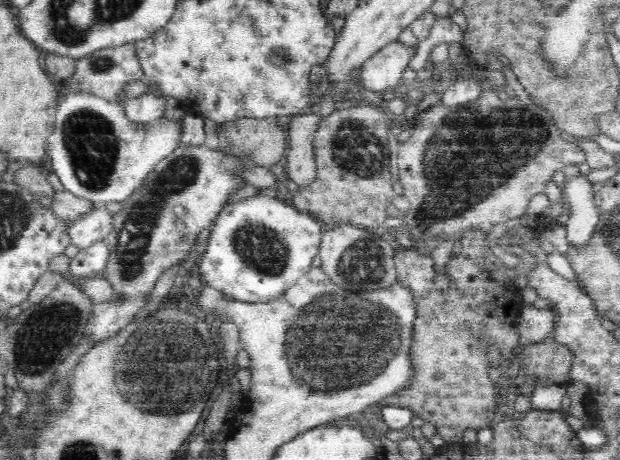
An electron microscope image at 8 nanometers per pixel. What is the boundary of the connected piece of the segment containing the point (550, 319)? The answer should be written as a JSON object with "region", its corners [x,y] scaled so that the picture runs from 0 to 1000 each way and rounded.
{"region":[[[887,663],[842,665],[832,687],[840,741],[868,746],[890,733],[897,676]]]}

